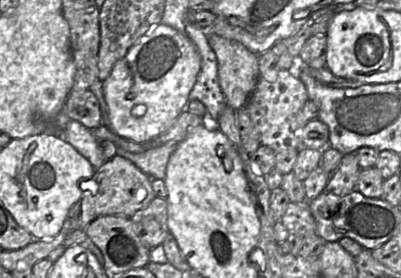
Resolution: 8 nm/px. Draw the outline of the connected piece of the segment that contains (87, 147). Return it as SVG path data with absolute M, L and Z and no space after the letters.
M70 120L59 137L71 144L94 167L94 172L106 160L92 131L76 120Z

